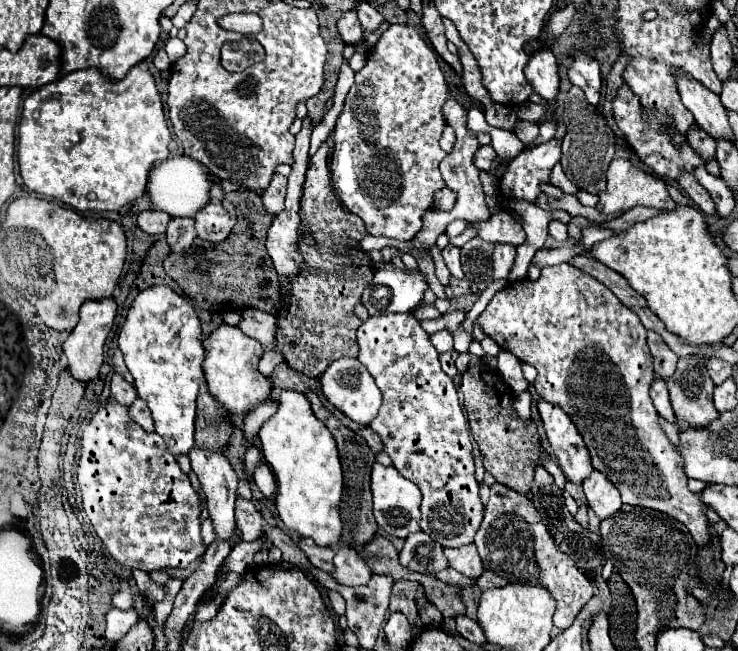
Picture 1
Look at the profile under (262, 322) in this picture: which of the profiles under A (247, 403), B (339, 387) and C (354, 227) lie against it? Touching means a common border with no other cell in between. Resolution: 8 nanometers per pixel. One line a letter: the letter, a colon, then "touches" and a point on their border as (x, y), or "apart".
A: touches (251, 337)
B: apart
C: touches (278, 330)

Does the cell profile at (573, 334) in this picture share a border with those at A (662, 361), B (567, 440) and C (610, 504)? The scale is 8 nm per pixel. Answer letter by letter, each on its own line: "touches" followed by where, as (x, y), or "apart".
A: touches (650, 353)
B: touches (575, 427)
C: touches (611, 483)

